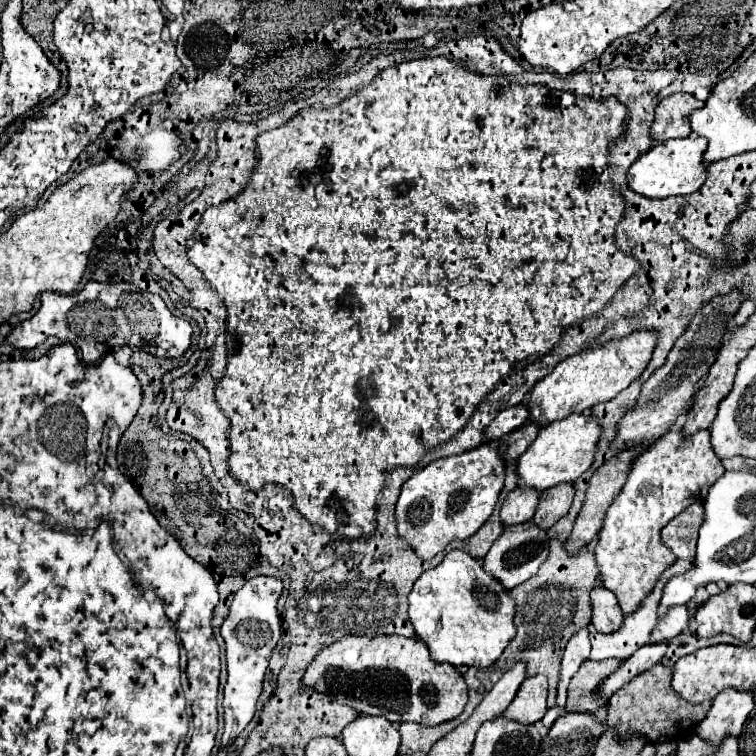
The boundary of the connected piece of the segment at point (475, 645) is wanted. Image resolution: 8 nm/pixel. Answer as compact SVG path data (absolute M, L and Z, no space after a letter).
M458 549L446 553L446 557L438 567L424 571L416 579L408 595L408 615L418 639L426 643L432 659L438 663L450 663L456 667L458 665L490 667L500 657L508 641L514 637L514 623L512 623L514 601L508 599L506 589L482 569L482 563L478 559Z

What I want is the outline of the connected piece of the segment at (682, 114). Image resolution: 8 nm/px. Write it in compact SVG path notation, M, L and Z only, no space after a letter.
M674 93L656 105L650 135L654 141L670 141L690 135L688 115L692 109L700 109L704 103L688 93Z

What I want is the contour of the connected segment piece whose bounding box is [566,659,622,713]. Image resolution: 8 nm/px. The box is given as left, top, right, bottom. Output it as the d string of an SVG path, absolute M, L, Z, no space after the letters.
M604 659L604 661L584 661L578 673L572 677L568 687L568 711L596 711L598 707L606 705L604 699L594 699L596 689L602 683L604 677L610 675L610 671L616 671L616 667L622 665L618 659Z

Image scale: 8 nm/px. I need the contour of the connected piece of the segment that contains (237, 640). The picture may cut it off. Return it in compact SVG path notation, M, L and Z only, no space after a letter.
M262 575L246 581L244 587L236 593L230 605L230 613L220 627L220 633L226 641L226 657L228 657L228 681L224 685L224 703L222 703L224 707L222 743L230 743L230 739L238 737L238 733L242 733L244 727L254 717L268 659L282 633L280 617L276 611L276 601L280 593L282 593L282 579L278 577Z

